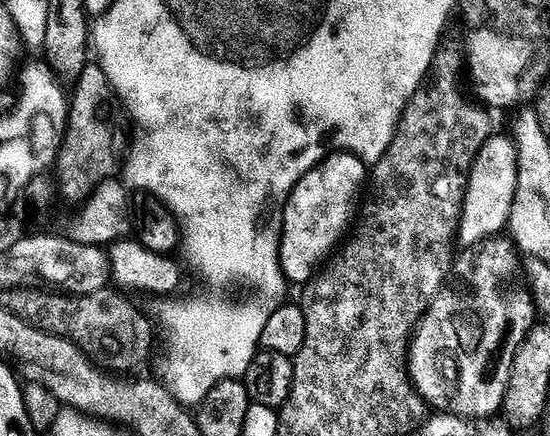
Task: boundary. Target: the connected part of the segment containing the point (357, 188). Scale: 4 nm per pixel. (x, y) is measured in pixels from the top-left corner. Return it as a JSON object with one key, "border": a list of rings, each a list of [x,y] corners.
{"border":[[[355,152],[328,153],[318,166],[295,185],[295,191],[287,199],[287,207],[283,210],[283,236],[279,244],[279,257],[282,269],[292,283],[310,283],[316,271],[348,237],[369,182],[369,166],[362,160],[364,161]]]}

